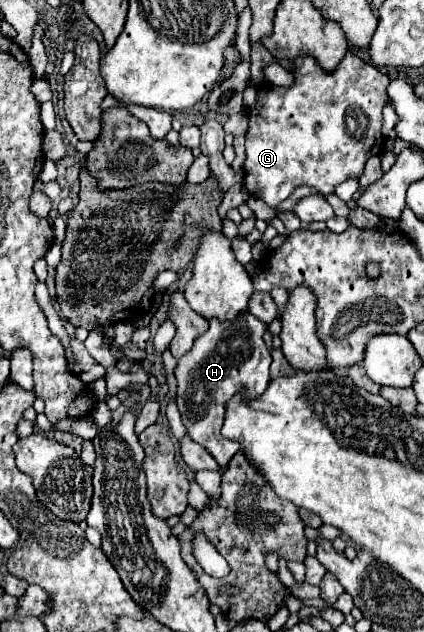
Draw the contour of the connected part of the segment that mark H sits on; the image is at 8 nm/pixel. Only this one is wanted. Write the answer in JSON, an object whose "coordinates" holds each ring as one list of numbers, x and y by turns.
{"coordinates":[[241,312,233,324,209,320,209,330,195,340,193,348,177,362,175,368,177,408,187,434,193,442,209,450,209,454,221,464,221,470,225,470,229,460,241,450,237,442,231,442,219,434,223,426,225,404,241,388,245,388,249,398,261,396,271,380,271,352,263,342,265,330,267,324,261,324,261,320,257,320,251,312]]}

